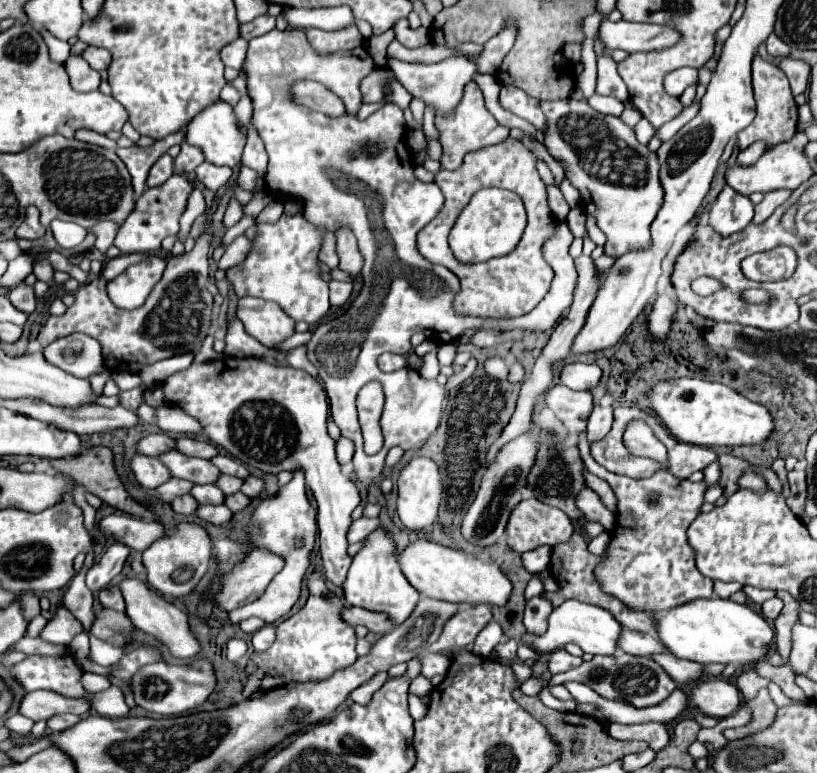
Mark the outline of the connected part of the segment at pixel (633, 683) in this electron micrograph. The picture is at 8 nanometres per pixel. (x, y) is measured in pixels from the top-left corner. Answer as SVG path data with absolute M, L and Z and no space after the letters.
M618 653L616 657L596 655L592 661L584 661L580 667L554 675L550 679L550 683L564 683L564 681L580 681L592 687L602 697L614 701L628 701L638 709L648 705L660 705L660 701L666 701L676 689L676 683L668 677L668 673L660 665L656 665L656 661L652 661L650 657L636 657L626 653Z

